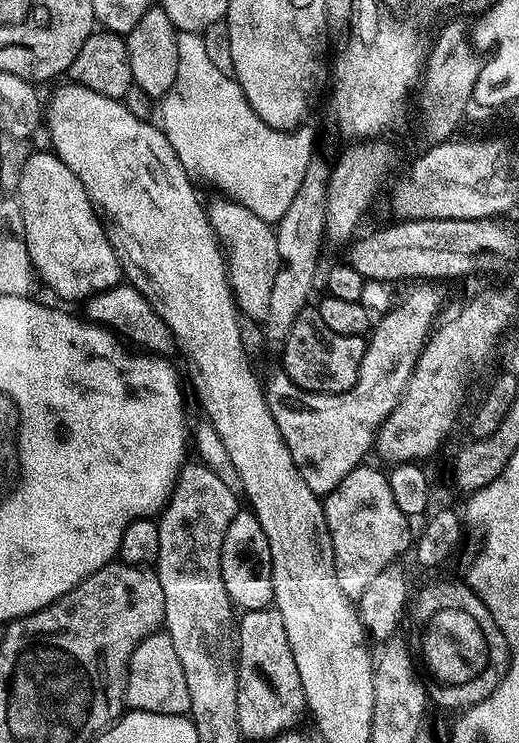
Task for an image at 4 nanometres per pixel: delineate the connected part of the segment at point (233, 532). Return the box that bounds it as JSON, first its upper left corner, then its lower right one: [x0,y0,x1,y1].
[220,511,274,612]

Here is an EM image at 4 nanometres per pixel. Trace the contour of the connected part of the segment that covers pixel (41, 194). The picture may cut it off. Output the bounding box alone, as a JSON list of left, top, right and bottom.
[18,150,122,302]

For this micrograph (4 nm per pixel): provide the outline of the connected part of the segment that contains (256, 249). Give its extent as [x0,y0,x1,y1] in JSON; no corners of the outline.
[206,194,280,321]

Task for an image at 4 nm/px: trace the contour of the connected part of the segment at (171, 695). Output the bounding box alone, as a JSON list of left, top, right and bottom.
[124,630,191,716]

